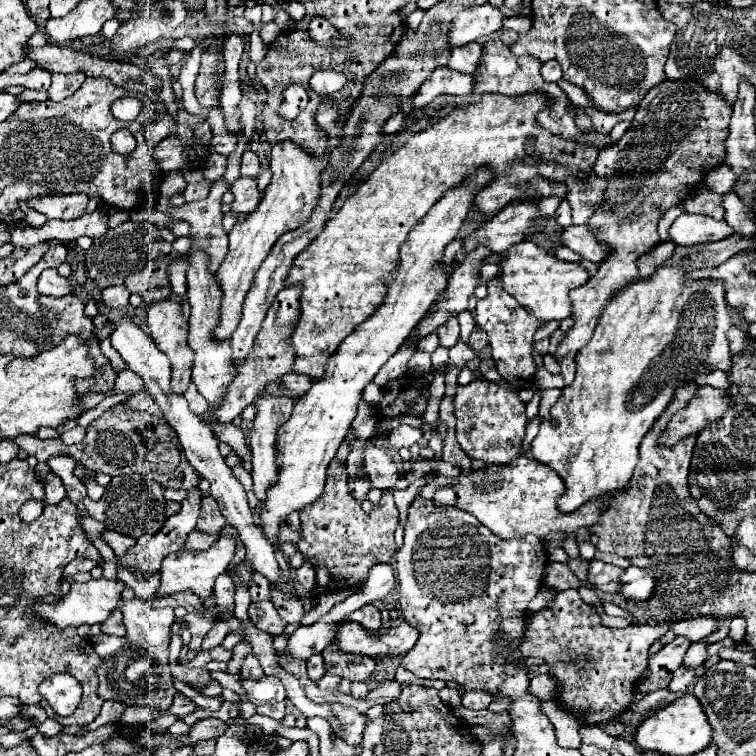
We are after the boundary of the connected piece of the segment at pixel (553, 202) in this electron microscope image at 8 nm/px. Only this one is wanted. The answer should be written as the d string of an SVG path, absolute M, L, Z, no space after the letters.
M546 196L546 198L542 198L542 200L538 202L538 206L540 206L540 214L542 214L542 218L548 218L548 216L552 216L552 214L556 212L556 208L558 208L558 204L560 204L560 200L558 200L558 196Z

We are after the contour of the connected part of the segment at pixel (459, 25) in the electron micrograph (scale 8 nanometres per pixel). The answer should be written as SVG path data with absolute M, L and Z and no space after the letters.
M482 4L478 8L470 8L466 12L460 12L450 26L448 46L464 46L470 42L480 40L482 36L490 36L498 30L502 30L502 12L490 4Z

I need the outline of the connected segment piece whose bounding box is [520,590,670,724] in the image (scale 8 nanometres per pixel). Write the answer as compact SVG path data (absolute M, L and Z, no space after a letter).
M564 590L556 596L552 608L544 608L538 614L526 618L526 640L520 646L520 654L544 658L544 662L550 666L550 676L554 676L562 686L558 702L564 710L574 714L582 724L600 724L614 720L624 710L628 710L634 698L634 684L648 664L650 644L669 631L669 625L661 627L630 624L622 630L604 628L596 610L590 604L586 604L576 590Z

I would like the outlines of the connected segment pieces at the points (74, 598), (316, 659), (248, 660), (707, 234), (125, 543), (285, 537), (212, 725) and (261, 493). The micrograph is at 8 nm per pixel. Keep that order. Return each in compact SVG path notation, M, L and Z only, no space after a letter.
M100 578L100 580L90 580L86 584L78 584L78 582L72 582L70 584L70 592L60 598L58 602L36 602L36 606L32 608L32 612L40 618L40 620L46 620L50 624L54 624L56 628L68 628L68 626L82 626L82 624L102 624L110 612L120 604L120 592L124 590L124 584L122 582L114 582L114 580L106 580L106 578Z
M314 654L314 656L308 660L308 676L310 676L312 682L318 682L324 674L326 674L324 658L322 658L322 654Z
M250 652L250 654L244 658L240 674L242 674L244 678L252 678L252 680L260 680L260 678L264 678L264 670L262 670L258 658L254 656L254 652Z
M682 214L670 228L670 240L680 246L718 242L732 234L734 230L730 230L730 224L726 224L726 220L714 220L700 214Z
M106 530L102 534L102 538L108 542L108 546L114 550L114 554L124 554L128 548L132 548L136 544L134 538L118 534L118 532L112 532L112 530Z
M288 522L282 524L282 532L280 532L280 542L290 542L290 544L298 544L298 540L302 538L302 532L300 530L294 530Z
M207 718L197 721L191 728L189 736L191 745L194 746L199 741L216 738L224 733L226 724L216 718Z
M272 382L264 388L264 392L256 398L256 418L254 418L254 428L250 434L250 450L252 450L252 480L254 480L254 494L262 502L266 500L266 488L278 480L278 464L274 464L274 436L278 436L278 426L282 426L294 408L294 400L286 396L278 396L282 386L278 382Z

